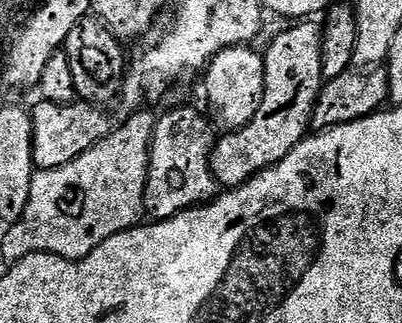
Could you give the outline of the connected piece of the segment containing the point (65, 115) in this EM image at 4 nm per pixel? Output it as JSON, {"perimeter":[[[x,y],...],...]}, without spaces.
{"perimeter":[[[37,100],[36,106],[31,106],[32,115],[32,164],[37,170],[57,169],[90,151],[103,137],[107,137],[114,128],[114,121],[104,114],[103,108],[97,107],[87,101],[77,100],[70,105],[55,105],[49,101]]]}

